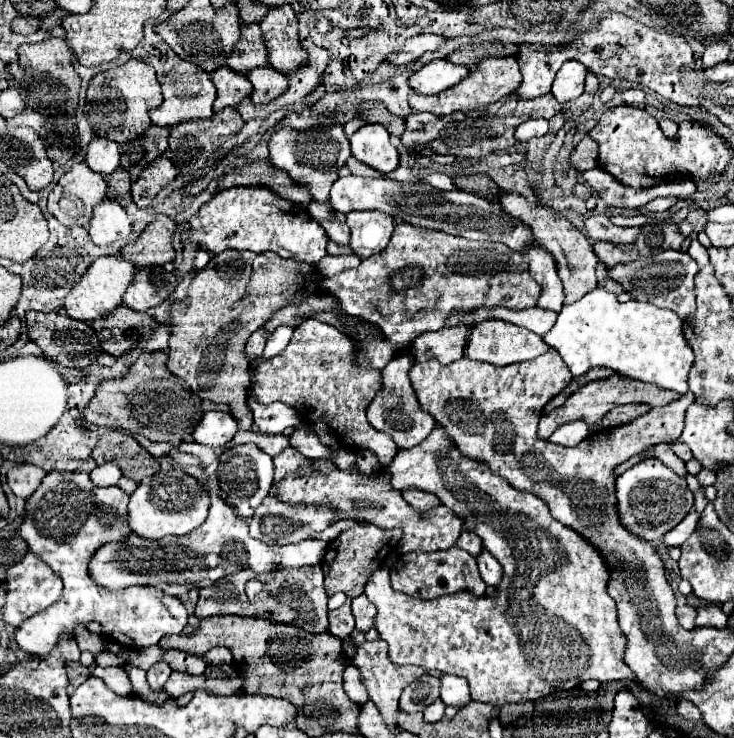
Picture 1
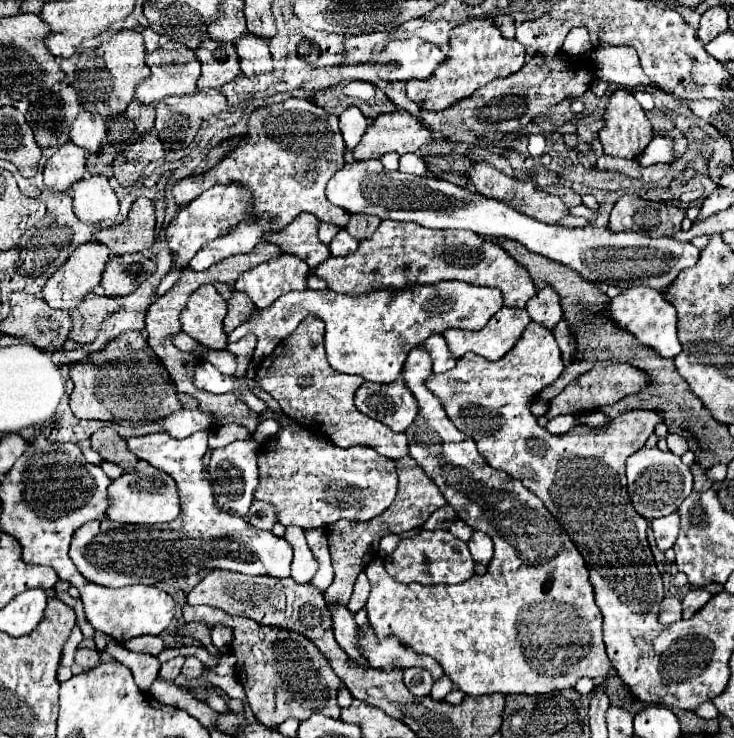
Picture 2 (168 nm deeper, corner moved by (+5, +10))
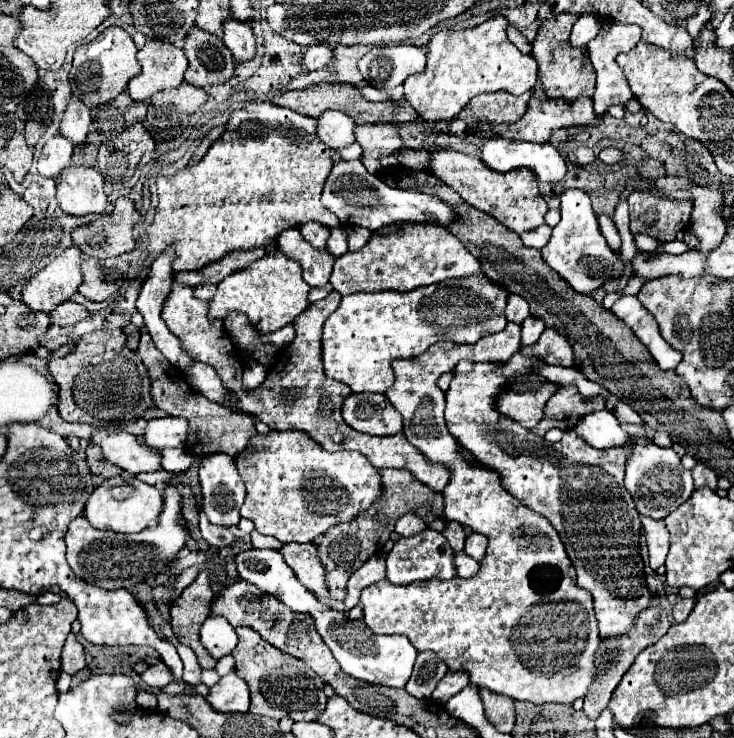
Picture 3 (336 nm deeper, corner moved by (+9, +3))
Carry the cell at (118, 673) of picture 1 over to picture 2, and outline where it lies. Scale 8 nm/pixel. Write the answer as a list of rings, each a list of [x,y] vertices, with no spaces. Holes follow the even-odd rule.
[[[77,648],[75,662],[81,664],[83,668],[95,668],[99,664],[99,652],[97,650],[89,650],[89,648]]]

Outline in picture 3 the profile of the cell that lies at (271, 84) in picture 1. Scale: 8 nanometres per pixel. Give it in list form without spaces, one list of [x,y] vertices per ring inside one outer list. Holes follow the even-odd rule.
[[[229,17],[223,23],[223,41],[229,47],[229,51],[233,53],[233,59],[237,63],[245,63],[255,57],[257,43],[255,43],[255,35],[253,35],[253,29],[249,23],[241,23],[241,21]]]

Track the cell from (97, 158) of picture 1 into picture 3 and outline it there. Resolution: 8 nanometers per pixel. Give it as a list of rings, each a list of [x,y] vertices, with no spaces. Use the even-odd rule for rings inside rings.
[[[69,101],[63,121],[61,121],[61,135],[71,139],[75,145],[85,145],[91,125],[91,111],[81,101]]]

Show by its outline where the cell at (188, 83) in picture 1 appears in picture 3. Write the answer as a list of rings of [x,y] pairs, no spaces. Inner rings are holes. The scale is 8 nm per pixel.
[[[147,39],[145,47],[137,53],[137,61],[141,63],[141,73],[129,81],[129,95],[133,101],[147,101],[159,91],[167,89],[177,89],[183,83],[183,75],[189,67],[187,57],[183,53],[183,47],[171,47],[169,43],[157,41],[157,39]]]

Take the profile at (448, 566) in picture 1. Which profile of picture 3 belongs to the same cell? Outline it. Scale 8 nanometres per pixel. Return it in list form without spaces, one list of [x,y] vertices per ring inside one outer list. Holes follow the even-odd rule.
[[[429,527],[415,537],[401,537],[387,555],[387,579],[393,585],[409,585],[413,581],[423,579],[453,579],[453,577],[457,577],[455,551],[449,547],[449,541],[441,533]]]

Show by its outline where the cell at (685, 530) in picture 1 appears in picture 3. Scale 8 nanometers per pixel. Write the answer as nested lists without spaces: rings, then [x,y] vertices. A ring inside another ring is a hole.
[[[643,517],[643,529],[645,529],[645,535],[647,535],[649,565],[651,565],[651,569],[657,569],[667,559],[669,531],[667,531],[663,521],[655,521],[655,519],[649,519],[649,517]]]

